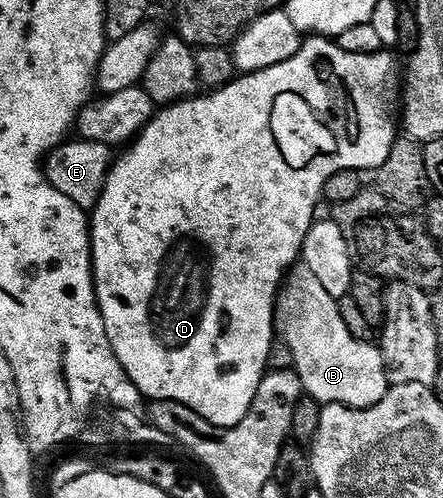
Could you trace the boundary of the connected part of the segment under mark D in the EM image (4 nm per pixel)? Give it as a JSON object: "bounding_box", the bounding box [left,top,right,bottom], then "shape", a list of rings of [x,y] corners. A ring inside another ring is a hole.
{"bounding_box":[91,37,403,427],"shape":[[[309,37],[302,42],[301,52],[295,57],[288,59],[286,62],[265,69],[263,71],[255,71],[252,73],[242,74],[234,81],[222,85],[212,93],[201,93],[194,98],[190,98],[185,102],[176,103],[173,106],[166,106],[164,109],[158,110],[156,115],[150,121],[144,131],[138,135],[126,150],[126,155],[114,162],[108,179],[105,182],[101,199],[97,207],[91,212],[91,234],[93,236],[93,284],[97,286],[97,304],[101,310],[103,321],[107,325],[107,337],[111,341],[111,345],[115,349],[115,357],[119,357],[119,365],[123,365],[123,369],[127,373],[127,377],[141,392],[142,396],[149,401],[160,401],[162,403],[178,403],[187,409],[191,409],[195,413],[199,413],[199,417],[203,417],[211,425],[216,427],[237,427],[247,417],[247,413],[251,409],[255,397],[259,393],[259,385],[267,374],[267,368],[270,366],[269,354],[273,351],[273,343],[275,344],[275,328],[273,318],[277,312],[277,293],[281,290],[286,278],[287,272],[302,258],[305,250],[305,238],[311,228],[313,228],[317,215],[317,202],[326,194],[329,183],[338,177],[344,176],[344,171],[373,171],[376,172],[382,168],[388,160],[389,154],[395,142],[393,135],[393,123],[389,120],[389,115],[398,114],[399,108],[403,103],[403,71],[397,68],[397,59],[393,53],[380,53],[374,55],[353,55],[350,52],[344,52],[340,48],[337,41],[329,37]]]}

